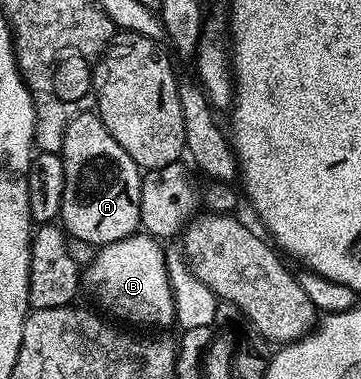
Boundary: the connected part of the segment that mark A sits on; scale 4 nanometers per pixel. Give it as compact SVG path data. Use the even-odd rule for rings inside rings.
M82 111L72 117L67 123L61 152L59 154L63 165L63 199L61 200L60 218L64 221L66 234L77 241L86 241L92 247L110 245L124 237L132 237L141 229L141 179L142 170L133 162L131 155L115 143L111 131L101 122L93 111Z

